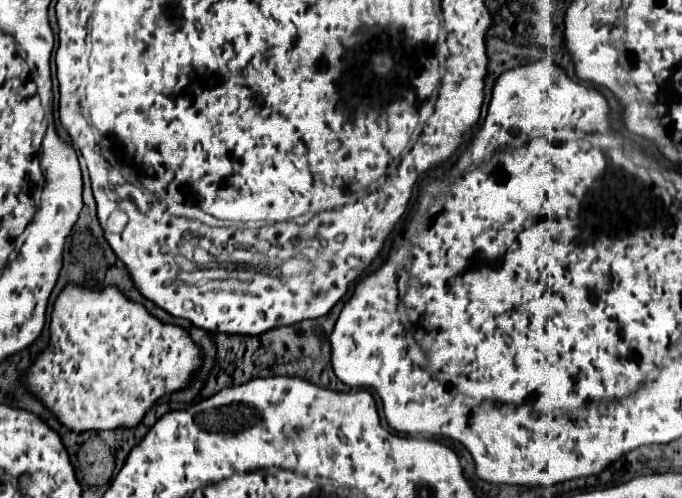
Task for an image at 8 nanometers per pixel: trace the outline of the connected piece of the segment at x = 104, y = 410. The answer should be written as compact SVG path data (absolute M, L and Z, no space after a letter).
M69 283L63 287L53 305L49 345L35 357L21 381L25 389L39 399L39 403L43 403L63 427L79 435L83 431L137 427L157 399L187 389L197 373L197 367L201 367L201 347L193 343L183 327L159 321L149 315L141 303L125 299L125 295L121 295L121 291L113 285L93 291Z

